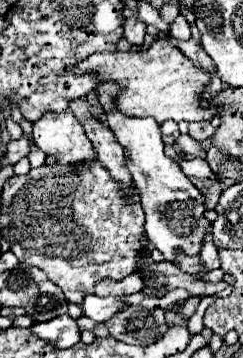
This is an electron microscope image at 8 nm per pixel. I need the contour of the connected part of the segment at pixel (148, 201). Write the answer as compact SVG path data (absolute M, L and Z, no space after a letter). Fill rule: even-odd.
M105 82L99 86L99 98L103 108L107 110L107 124L115 134L117 142L125 150L125 166L131 174L133 186L141 196L141 208L145 212L145 234L149 242L165 256L165 260L173 260L177 248L185 254L199 254L203 248L205 236L211 232L211 222L203 216L205 212L205 196L199 188L181 172L179 164L165 154L165 146L161 140L159 124L151 118L129 118L115 112L113 100L117 86Z

